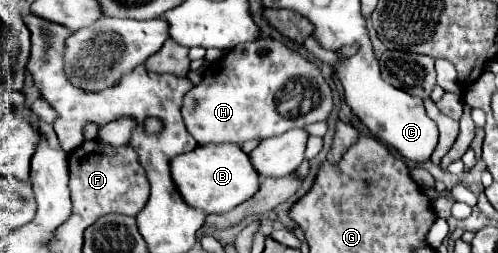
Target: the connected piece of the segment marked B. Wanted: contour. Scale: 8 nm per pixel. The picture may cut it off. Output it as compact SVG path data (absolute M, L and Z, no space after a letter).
M207 144L175 156L171 160L171 176L183 202L205 214L225 214L251 198L259 188L259 176L251 166L249 156L237 144Z

